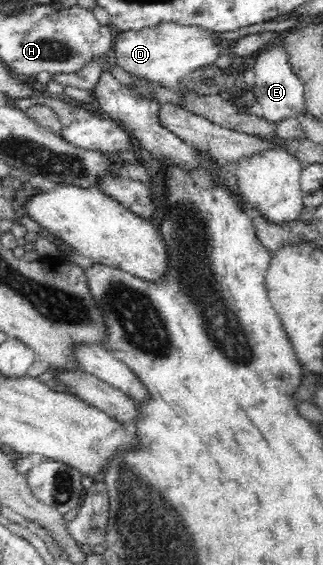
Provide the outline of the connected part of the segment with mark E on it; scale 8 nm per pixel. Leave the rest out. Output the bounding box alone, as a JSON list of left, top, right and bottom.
[250,40,307,123]

